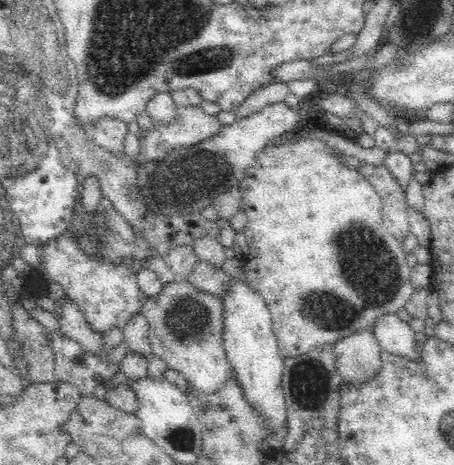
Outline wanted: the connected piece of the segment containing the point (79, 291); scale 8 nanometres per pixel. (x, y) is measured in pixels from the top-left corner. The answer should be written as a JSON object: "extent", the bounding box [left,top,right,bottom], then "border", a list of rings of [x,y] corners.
{"extent":[24,234,148,334],"border":[[[61,234],[42,246],[39,265],[33,267],[32,273],[26,276],[27,288],[24,293],[35,297],[47,294],[47,286],[51,281],[62,286],[65,296],[77,304],[77,309],[81,309],[89,326],[101,334],[115,326],[123,330],[128,318],[141,313],[148,299],[139,288],[135,271],[125,264],[113,264],[108,260],[87,256],[72,235]]]}

